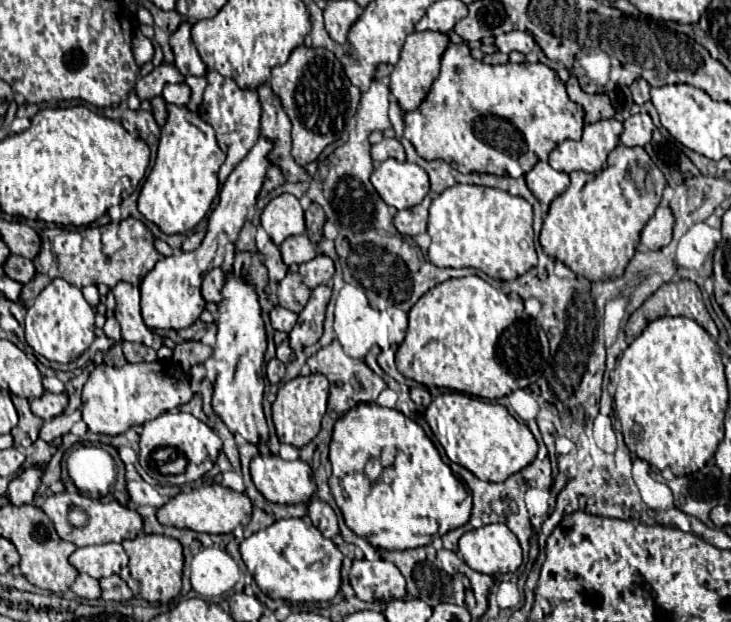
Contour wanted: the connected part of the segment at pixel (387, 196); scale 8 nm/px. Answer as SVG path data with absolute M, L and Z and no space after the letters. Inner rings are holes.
M388 158L370 176L380 198L396 210L412 208L422 202L430 190L428 174L410 162L396 162Z

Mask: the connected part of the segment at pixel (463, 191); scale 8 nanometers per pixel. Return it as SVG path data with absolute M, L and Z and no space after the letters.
M456 184L444 190L430 204L430 220L428 234L432 238L428 248L428 258L438 268L476 268L488 274L494 280L514 280L526 274L530 268L538 264L534 250L534 230L532 230L532 206L520 198L502 190L484 188L484 186L468 186Z

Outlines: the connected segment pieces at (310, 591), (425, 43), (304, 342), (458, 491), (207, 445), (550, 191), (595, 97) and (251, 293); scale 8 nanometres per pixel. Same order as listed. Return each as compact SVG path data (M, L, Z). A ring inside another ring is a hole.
M302 518L276 520L276 524L248 536L240 544L240 554L248 572L254 576L258 588L270 598L288 600L288 602L328 602L340 590L340 566L342 566L344 555L336 548L332 540L324 538L310 522Z
M412 32L406 38L400 60L398 60L398 64L394 66L394 70L390 74L390 90L396 96L398 104L406 112L416 110L422 104L424 96L428 94L432 82L436 80L436 76L440 72L440 58L446 52L448 44L450 44L450 38L442 32Z
M318 286L312 290L308 304L298 314L298 324L288 334L288 342L294 352L300 352L302 348L316 344L318 338L322 336L322 322L330 294L332 290L328 286Z
M358 404L334 424L330 442L332 496L346 526L374 548L408 550L432 544L436 536L468 522L472 494L442 462L422 426L402 412Z
M178 408L164 412L160 414L158 418L154 420L148 420L144 426L142 426L142 434L140 434L140 466L152 476L156 478L160 484L184 484L184 482L194 482L198 480L200 476L204 476L208 470L212 470L216 458L218 458L218 452L222 448L222 442L220 438L204 424L200 422L196 416L192 414L186 414L186 412L180 412ZM158 448L176 448L180 450L188 464L186 464L186 470L182 474L176 474L176 476L162 476L158 470L156 470L156 462L150 462L152 454L158 450Z
M538 162L526 176L524 176L528 188L532 190L532 194L542 202L542 204L550 204L554 198L558 198L568 186L570 186L570 178L564 172L556 172L554 168L550 168L548 162Z
M572 74L570 80L566 82L566 90L568 96L580 104L584 108L584 123L592 124L598 120L606 120L606 118L614 118L614 108L612 108L611 101L608 96L604 94L586 94L580 84L578 78Z
M230 274L224 290L224 300L218 304L218 334L214 346L214 358L218 362L218 376L214 382L212 408L222 418L232 434L240 434L250 444L268 442L268 424L262 412L262 394L264 394L264 352L266 352L266 332L260 316L260 304L256 290Z

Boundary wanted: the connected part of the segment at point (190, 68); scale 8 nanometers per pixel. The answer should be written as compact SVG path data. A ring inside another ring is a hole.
M184 22L176 32L170 34L170 46L174 52L174 64L180 70L180 74L192 74L192 76L206 76L206 64L198 56L196 46L190 38L190 24Z

